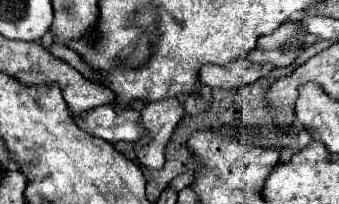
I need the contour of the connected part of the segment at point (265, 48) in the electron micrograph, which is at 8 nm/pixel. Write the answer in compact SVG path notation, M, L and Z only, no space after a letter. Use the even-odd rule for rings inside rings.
M290 19L288 23L282 23L272 35L260 37L248 59L252 63L272 63L276 67L292 65L302 49L318 41L318 37L300 31L296 23L300 23L300 19Z

